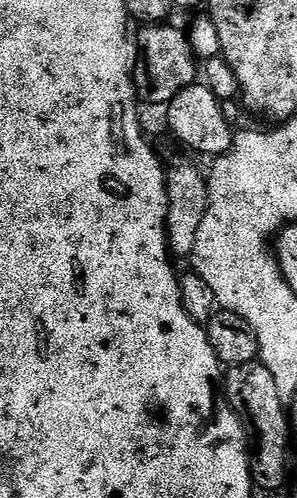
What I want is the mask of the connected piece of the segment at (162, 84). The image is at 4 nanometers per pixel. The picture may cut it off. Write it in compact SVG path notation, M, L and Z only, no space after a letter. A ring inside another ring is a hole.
M149 24L141 34L141 63L132 67L133 86L137 97L149 106L168 107L169 101L183 88L194 85L197 80L199 59L193 53L186 31L170 24Z

